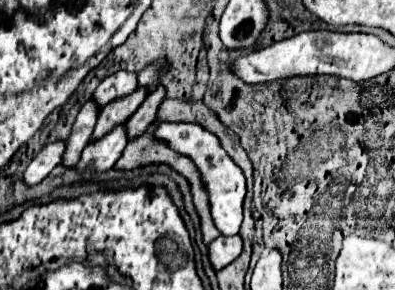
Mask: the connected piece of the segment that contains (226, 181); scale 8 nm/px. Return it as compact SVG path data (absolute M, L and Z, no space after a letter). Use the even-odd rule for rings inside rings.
M162 123L156 129L156 137L164 139L174 151L188 155L202 173L202 181L210 193L212 219L222 235L238 235L242 219L244 219L244 197L246 197L246 177L242 169L232 161L232 157L224 151L220 139L198 123Z

